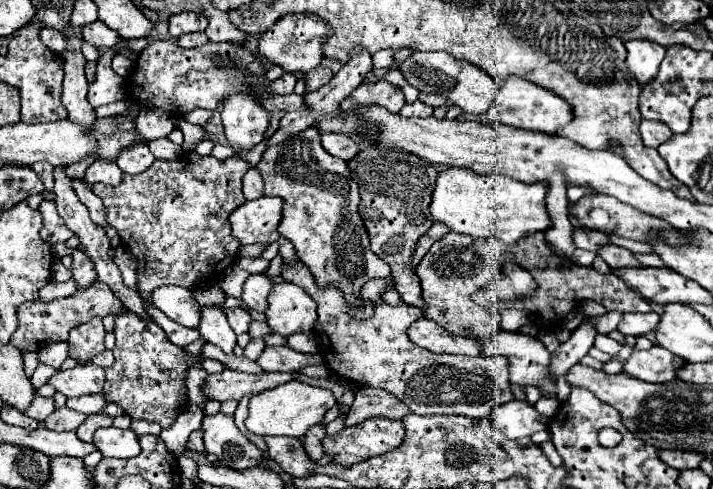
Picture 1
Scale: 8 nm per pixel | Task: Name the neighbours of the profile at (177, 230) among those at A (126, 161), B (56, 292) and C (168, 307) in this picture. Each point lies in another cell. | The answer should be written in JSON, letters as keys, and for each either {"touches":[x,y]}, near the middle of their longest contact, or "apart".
{"A":{"touches":[140,172]},"B":"apart","C":{"touches":[167,285]}}

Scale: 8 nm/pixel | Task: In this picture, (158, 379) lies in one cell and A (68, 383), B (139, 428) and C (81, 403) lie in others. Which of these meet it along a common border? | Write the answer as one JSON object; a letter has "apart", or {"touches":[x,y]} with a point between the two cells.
{"A":{"touches":[103,381]},"B":{"touches":[148,421]},"C":{"touches":[103,397]}}

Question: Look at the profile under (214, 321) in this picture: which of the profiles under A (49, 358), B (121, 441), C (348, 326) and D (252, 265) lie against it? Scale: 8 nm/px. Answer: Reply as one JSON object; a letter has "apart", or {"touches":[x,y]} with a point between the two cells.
{"A":"apart","B":"apart","C":"apart","D":"apart"}

